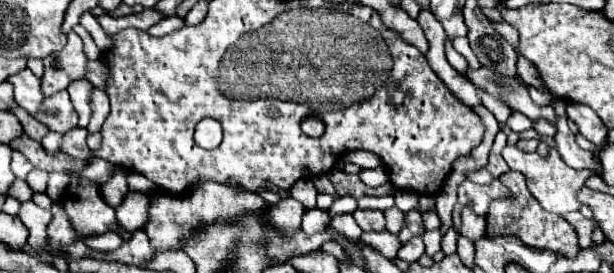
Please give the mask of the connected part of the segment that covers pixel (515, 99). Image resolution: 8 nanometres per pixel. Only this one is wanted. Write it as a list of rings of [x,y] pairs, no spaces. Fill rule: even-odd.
[[[516,80],[516,82],[510,84],[510,94],[508,94],[506,100],[510,100],[510,110],[514,110],[514,112],[522,112],[524,116],[528,116],[532,120],[546,118],[546,120],[550,120],[551,124],[556,125],[556,116],[554,116],[552,106],[544,106],[544,108],[536,106],[532,102],[532,98],[528,96],[526,86],[522,82]]]

